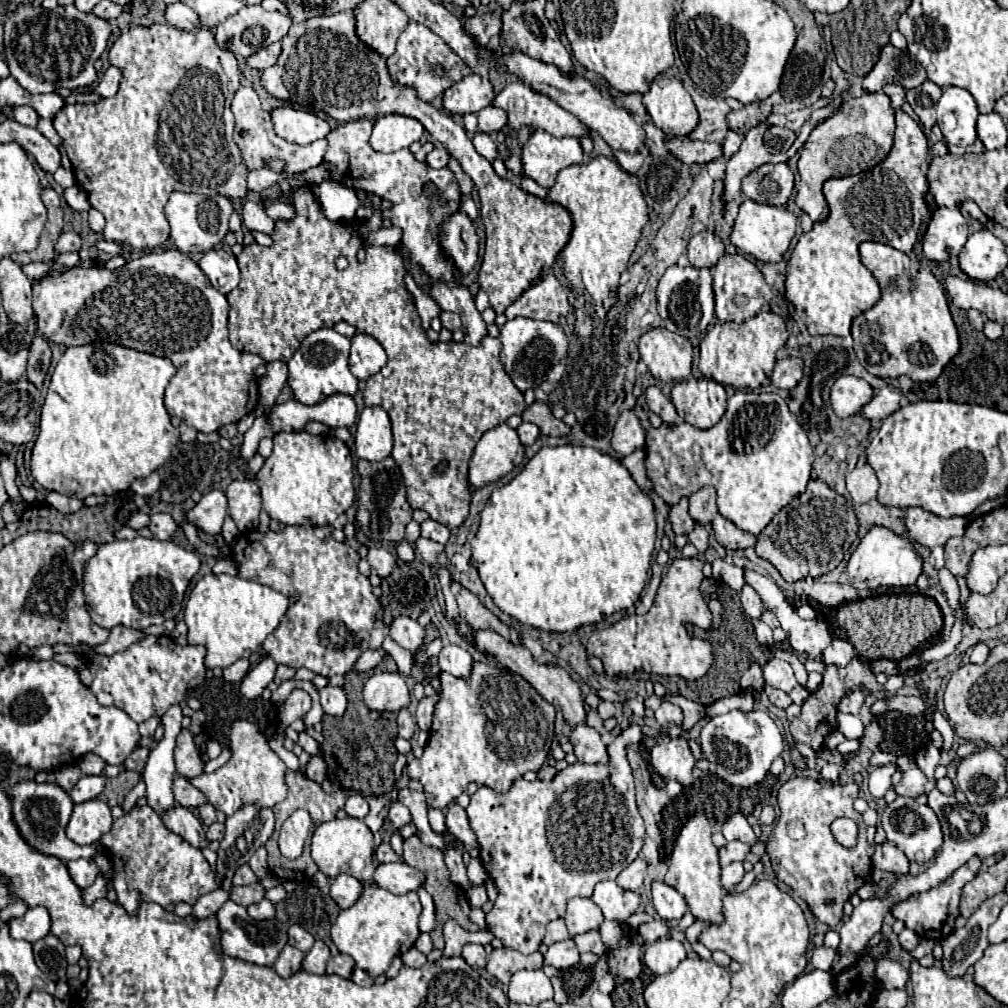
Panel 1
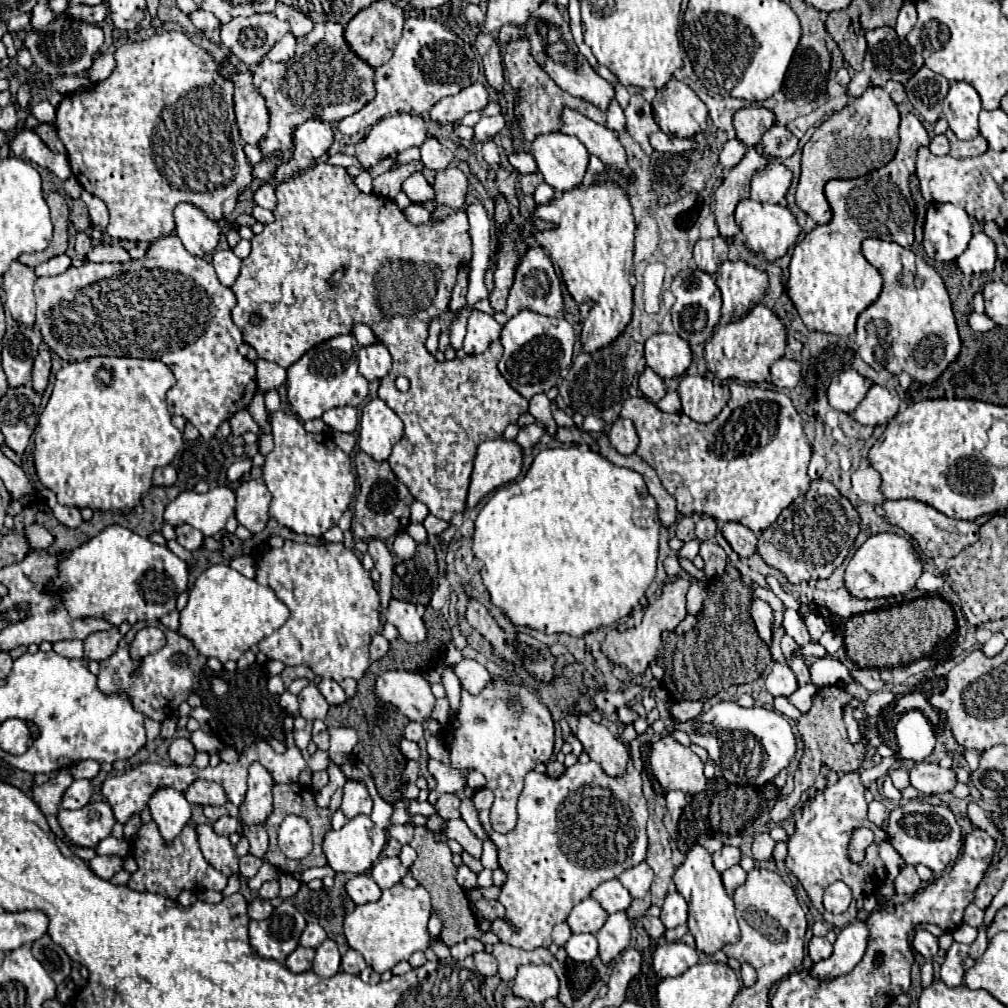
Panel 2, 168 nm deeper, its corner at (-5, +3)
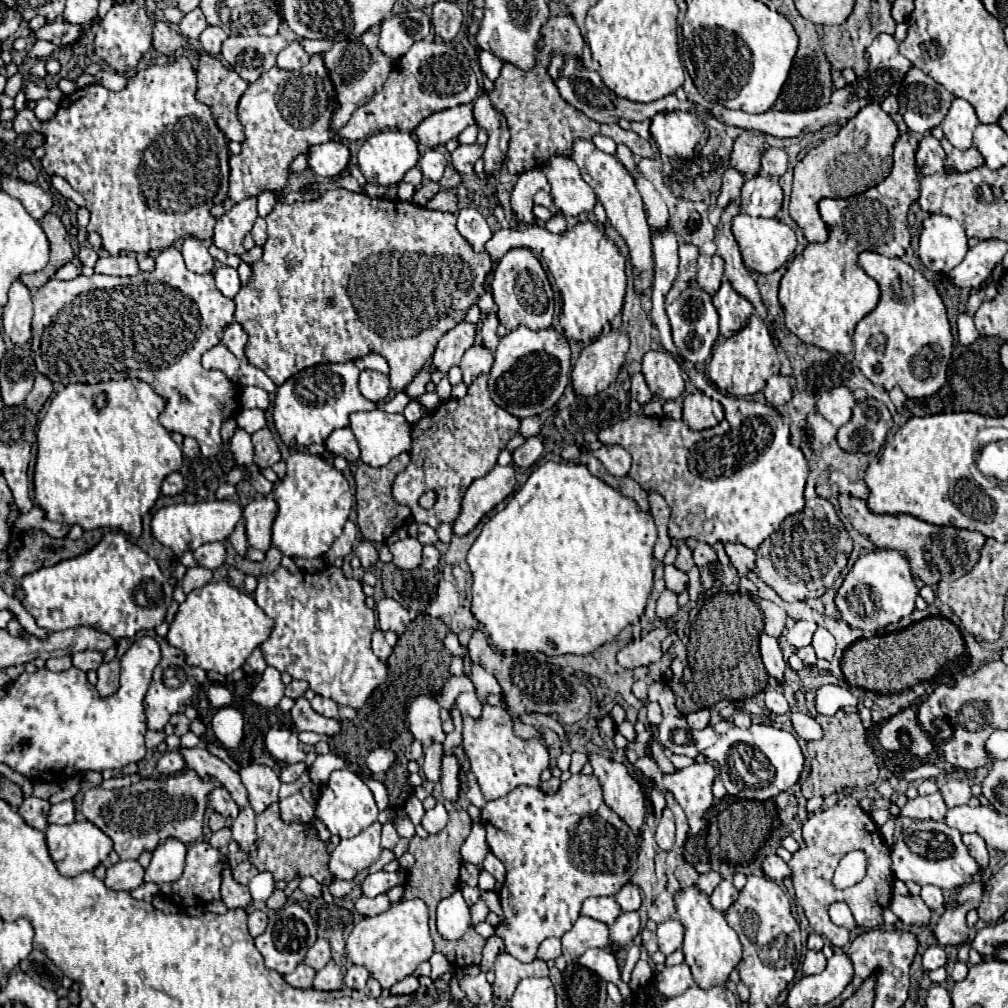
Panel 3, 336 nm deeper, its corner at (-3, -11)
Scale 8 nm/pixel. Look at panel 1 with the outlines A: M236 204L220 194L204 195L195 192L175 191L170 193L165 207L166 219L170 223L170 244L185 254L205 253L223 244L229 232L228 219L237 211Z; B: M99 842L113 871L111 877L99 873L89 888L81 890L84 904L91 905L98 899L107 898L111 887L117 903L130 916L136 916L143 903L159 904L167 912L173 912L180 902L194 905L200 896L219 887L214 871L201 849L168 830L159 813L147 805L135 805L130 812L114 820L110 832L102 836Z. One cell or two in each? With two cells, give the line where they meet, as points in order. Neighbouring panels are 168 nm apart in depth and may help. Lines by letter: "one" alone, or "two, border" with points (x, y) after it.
A: one
B: one

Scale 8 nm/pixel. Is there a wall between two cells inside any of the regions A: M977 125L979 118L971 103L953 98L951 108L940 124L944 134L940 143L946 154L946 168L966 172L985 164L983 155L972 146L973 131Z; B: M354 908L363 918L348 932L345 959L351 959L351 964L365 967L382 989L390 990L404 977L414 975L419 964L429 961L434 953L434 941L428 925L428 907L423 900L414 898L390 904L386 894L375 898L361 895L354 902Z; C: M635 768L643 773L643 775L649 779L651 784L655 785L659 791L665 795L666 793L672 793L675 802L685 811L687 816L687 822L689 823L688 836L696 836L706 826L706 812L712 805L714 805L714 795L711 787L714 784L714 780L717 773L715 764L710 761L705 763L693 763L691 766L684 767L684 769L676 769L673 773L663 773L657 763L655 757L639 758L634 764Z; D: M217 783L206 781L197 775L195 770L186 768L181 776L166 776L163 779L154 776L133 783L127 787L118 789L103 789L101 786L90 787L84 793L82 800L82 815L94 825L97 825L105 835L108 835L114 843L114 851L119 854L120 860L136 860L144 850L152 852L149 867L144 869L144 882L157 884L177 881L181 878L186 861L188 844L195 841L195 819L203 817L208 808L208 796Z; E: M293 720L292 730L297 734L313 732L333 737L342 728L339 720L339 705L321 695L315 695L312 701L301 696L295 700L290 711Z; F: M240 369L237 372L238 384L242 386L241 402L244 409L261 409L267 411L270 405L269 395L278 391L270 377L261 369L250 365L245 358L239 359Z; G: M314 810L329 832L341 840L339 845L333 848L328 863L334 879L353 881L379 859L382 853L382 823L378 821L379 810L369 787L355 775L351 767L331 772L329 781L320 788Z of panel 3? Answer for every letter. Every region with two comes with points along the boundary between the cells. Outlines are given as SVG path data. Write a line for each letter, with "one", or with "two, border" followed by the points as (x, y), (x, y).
A: two, border (944, 135), (957, 148), (964, 149), (971, 146)
B: two, border (390, 904), (383, 912), (363, 916)
C: one
D: two, border (187, 844), (176, 837), (167, 837), (152, 852)
E: two, border (310, 702), (310, 705), (318, 713), (338, 720)
F: two, border (242, 387), (246, 385), (259, 386), (268, 393)
G: two, border (377, 820), (368, 824), (353, 836), (340, 839)

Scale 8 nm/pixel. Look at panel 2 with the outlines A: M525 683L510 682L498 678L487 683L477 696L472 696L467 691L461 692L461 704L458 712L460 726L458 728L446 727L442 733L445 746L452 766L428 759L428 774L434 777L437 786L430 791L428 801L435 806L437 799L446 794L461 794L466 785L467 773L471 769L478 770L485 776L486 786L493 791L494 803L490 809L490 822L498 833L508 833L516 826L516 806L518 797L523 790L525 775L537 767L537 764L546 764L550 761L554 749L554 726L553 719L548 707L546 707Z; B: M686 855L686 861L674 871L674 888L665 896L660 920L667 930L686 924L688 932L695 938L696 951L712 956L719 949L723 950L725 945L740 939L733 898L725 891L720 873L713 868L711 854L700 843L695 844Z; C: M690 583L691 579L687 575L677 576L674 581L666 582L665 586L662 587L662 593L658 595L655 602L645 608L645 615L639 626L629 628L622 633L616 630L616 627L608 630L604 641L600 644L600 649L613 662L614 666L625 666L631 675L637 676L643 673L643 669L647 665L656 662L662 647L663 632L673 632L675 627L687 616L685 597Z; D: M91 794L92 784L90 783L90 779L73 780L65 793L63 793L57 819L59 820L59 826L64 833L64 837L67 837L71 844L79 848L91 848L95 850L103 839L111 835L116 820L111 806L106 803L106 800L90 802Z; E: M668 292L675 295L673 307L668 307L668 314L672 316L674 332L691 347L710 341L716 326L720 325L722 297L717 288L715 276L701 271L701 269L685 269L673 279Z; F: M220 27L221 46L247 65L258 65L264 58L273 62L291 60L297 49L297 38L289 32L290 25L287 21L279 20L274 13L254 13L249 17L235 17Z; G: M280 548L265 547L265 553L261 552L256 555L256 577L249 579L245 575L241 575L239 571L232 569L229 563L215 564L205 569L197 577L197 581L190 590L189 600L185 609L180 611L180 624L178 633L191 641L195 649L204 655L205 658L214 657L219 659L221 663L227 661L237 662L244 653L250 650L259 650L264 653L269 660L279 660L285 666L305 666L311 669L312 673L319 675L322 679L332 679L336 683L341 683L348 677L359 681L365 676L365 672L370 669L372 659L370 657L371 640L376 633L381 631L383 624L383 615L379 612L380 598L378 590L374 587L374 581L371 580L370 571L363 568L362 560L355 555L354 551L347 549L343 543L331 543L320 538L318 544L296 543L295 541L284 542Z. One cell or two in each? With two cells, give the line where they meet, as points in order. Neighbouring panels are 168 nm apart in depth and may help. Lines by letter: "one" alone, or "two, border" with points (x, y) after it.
A: one
B: two, border (674, 887), (686, 903), (686, 923)
C: one
D: two, border (90, 802), (76, 809), (60, 808)
E: one
F: two, border (288, 32), (266, 53), (266, 57)
G: two, border (254, 580), (266, 584), (288, 608), (289, 614), (280, 626), (255, 646), (256, 648)

